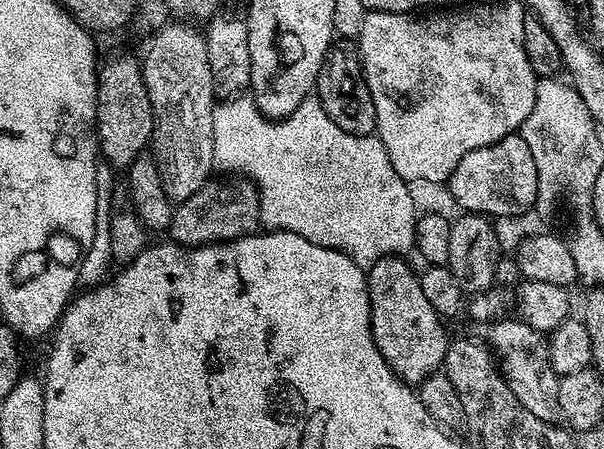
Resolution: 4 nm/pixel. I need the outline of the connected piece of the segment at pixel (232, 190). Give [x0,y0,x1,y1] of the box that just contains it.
[169,176,261,246]

